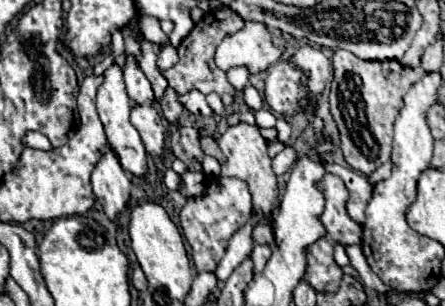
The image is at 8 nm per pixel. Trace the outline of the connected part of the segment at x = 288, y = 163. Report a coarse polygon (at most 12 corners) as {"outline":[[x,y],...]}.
{"outline":[[289,146],[273,158],[277,176],[289,172],[295,160],[295,150]]}

